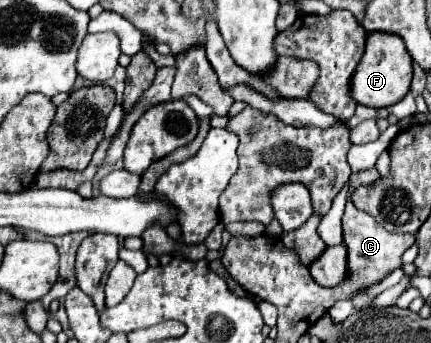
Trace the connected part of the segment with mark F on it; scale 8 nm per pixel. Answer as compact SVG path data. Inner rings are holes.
M371 32L367 36L365 54L351 80L351 96L357 104L371 108L385 108L399 102L407 92L413 78L413 60L407 54L403 38L389 32Z

